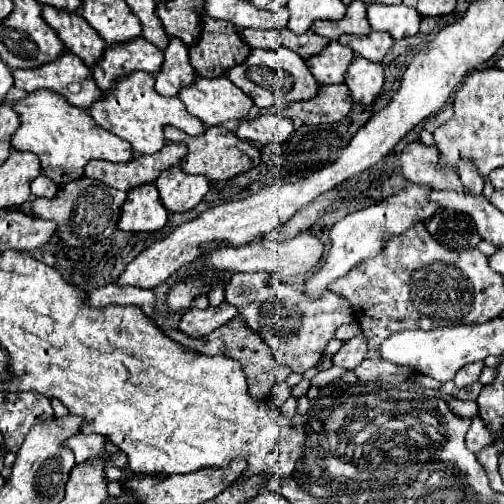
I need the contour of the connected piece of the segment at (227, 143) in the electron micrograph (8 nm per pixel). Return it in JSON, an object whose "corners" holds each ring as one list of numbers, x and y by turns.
{"corners":[[166,125,164,127,164,135,166,135,168,141,184,141,188,145,188,153,182,159,182,169,184,171,186,173,206,175,210,181,232,179,234,175,252,169,260,161,260,151,250,141,240,141,232,131,226,131,224,127,208,127,202,135,186,139,184,131]]}

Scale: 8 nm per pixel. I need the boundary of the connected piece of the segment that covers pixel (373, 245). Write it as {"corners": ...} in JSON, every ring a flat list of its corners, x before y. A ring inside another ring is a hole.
{"corners":[[408,185,408,189,388,197,386,201,380,201,380,203,364,209,368,213,356,211,356,213,344,217,342,221,338,221,330,229,330,251,328,251,322,267,316,273,312,273,302,285,304,297,308,297,310,301,318,301,324,295,324,291,328,291,328,285,332,281,350,273,350,269,356,267,360,261,376,257,380,253,380,249,384,247,384,243,388,241,388,237,392,237,392,233,394,235,404,233,416,221,430,219,434,213,438,213,440,207,428,199,428,193,430,193,430,187,426,187,426,185]]}

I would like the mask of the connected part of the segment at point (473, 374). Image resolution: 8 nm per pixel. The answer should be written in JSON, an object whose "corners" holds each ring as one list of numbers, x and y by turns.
{"corners":[[482,361,472,363,472,365,464,365,464,369,460,369,460,371,456,373,456,377,454,377,454,385,456,385,458,389,472,385,472,383,478,379,478,375,480,375,482,369,484,369,484,363,482,363]]}

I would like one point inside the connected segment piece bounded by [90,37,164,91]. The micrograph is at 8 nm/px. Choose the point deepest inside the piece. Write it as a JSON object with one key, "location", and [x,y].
{"location":[140,55]}

